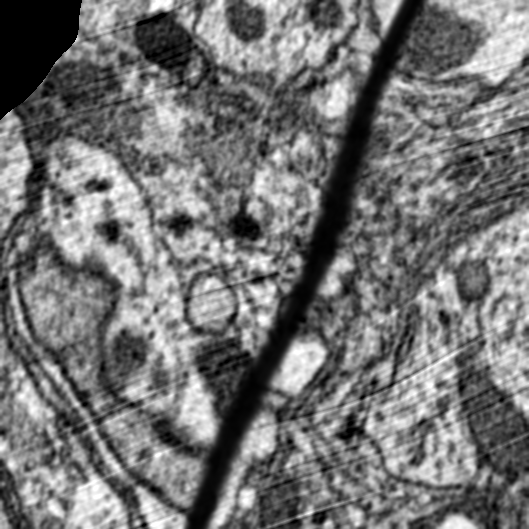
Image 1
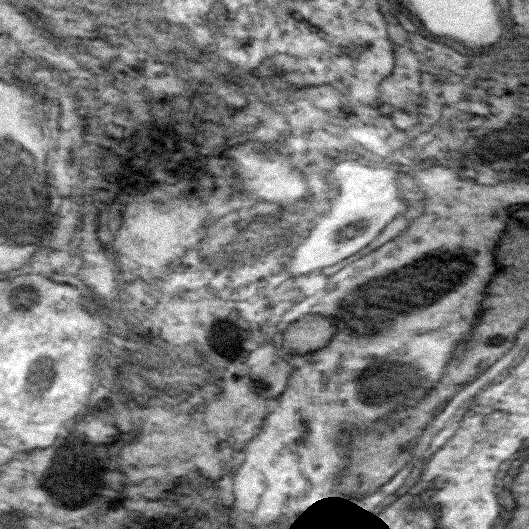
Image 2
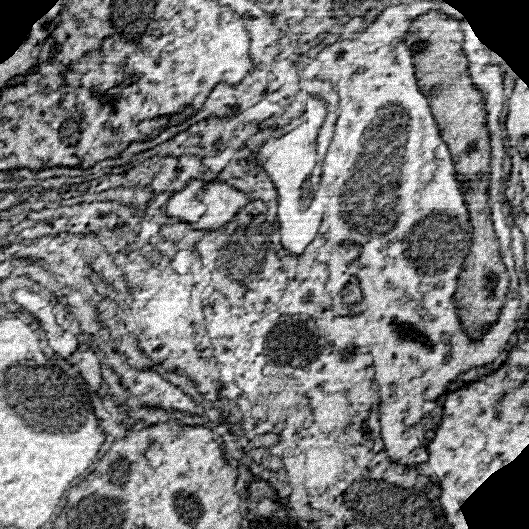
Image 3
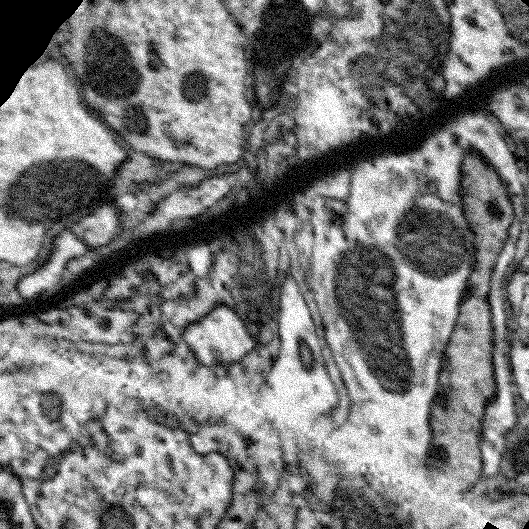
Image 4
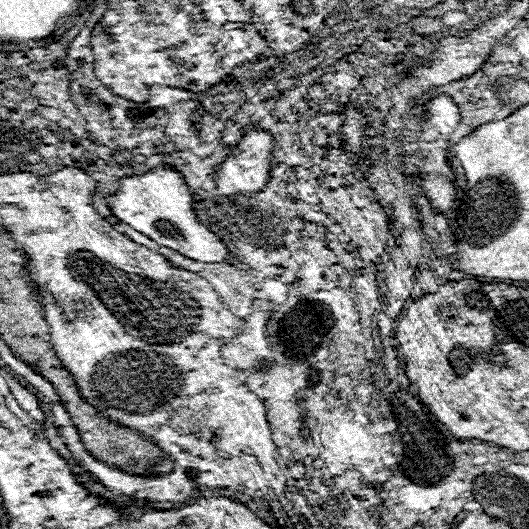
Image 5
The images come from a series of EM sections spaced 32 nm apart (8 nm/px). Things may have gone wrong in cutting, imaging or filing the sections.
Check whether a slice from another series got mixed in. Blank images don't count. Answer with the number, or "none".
none

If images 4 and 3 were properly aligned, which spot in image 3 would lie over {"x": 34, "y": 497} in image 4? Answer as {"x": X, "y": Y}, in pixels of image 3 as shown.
{"x": 49, "y": 45}

